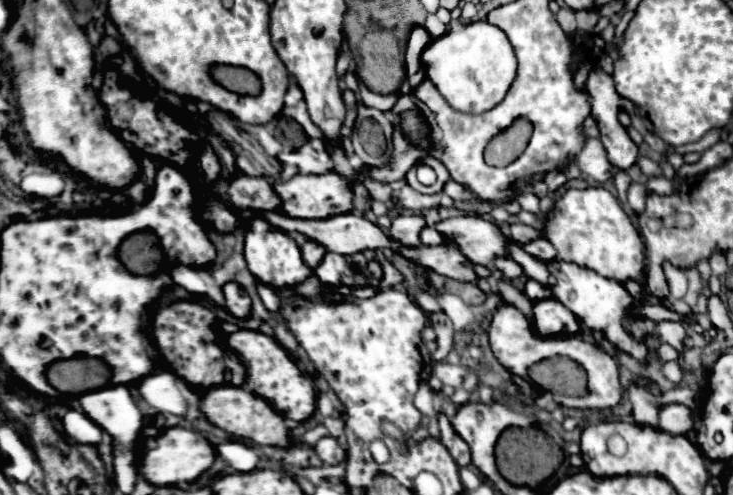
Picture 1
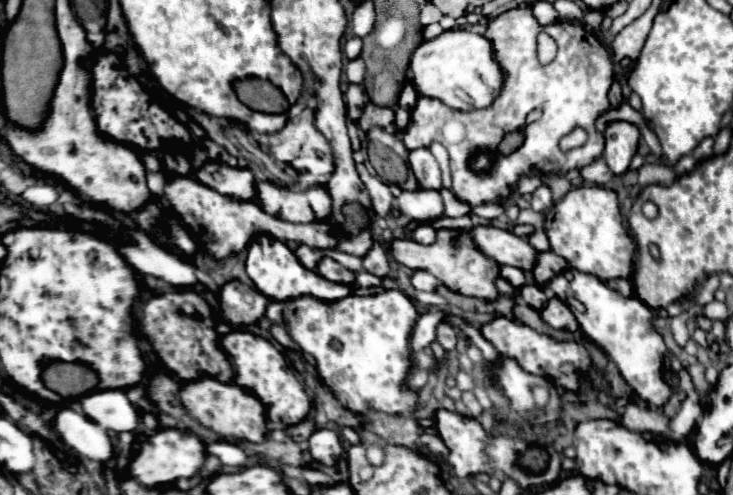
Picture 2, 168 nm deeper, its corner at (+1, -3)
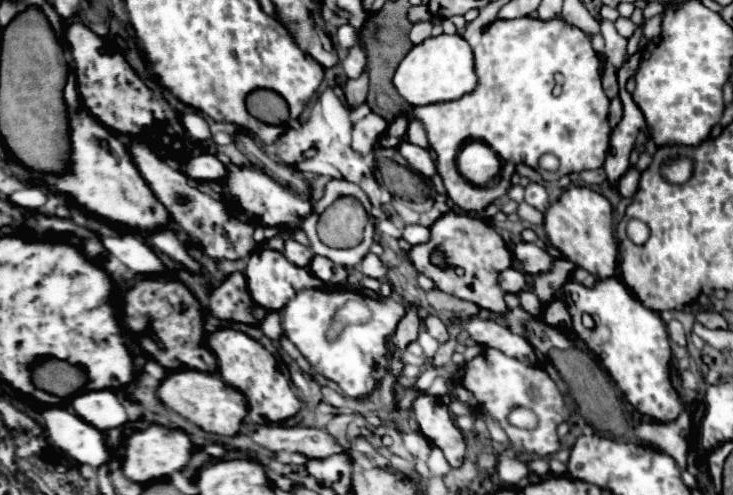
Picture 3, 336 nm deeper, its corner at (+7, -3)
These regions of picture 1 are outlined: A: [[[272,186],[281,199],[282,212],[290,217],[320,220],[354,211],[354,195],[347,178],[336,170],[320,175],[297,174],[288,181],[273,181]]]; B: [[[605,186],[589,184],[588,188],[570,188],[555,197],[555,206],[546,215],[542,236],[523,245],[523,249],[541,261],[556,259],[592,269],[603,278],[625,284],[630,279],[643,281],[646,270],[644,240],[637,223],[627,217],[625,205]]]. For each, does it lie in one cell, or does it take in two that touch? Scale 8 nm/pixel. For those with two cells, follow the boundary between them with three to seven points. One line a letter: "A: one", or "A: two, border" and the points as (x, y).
A: one
B: two, border (542, 236), (555, 249), (557, 258)

